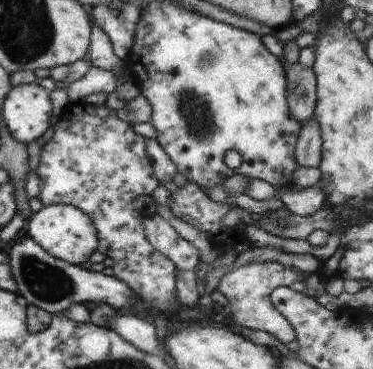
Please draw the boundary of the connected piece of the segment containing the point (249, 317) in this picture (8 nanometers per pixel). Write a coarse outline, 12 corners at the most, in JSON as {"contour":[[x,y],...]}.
{"contour":[[277,261],[225,273],[228,316],[287,345],[295,328],[275,309],[276,287],[307,291],[311,274]]}

